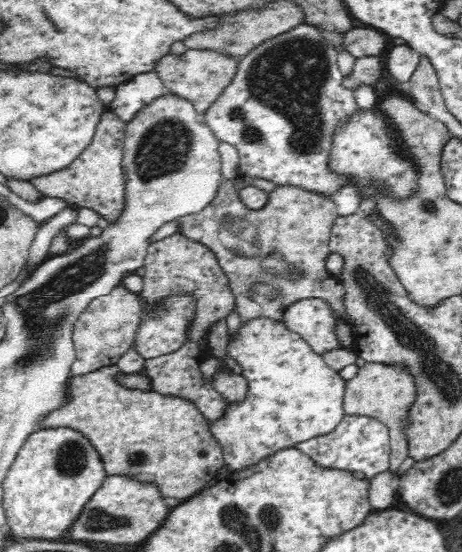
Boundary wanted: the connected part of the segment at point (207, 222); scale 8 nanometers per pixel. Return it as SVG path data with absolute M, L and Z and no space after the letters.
M224 179L216 199L204 211L180 219L180 231L196 243L204 243L218 255L220 267L228 275L234 291L236 309L242 313L242 323L256 317L282 321L282 311L290 303L316 297L328 303L334 311L340 349L356 353L358 325L346 313L346 289L336 277L330 277L326 269L326 261L332 253L332 225L338 217L332 199L290 185L270 191L264 207L252 211L240 201L232 181Z

